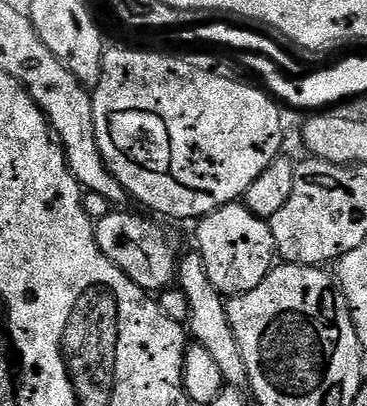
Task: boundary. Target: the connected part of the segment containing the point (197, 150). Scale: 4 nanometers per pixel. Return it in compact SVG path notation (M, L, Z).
M136 48L140 50L110 50L107 49L102 55L102 75L98 77L98 85L93 87L92 97L94 99L94 119L96 120L96 144L100 144L100 156L104 156L104 164L108 168L108 172L112 172L112 176L116 176L116 180L124 189L131 199L135 198L142 206L147 206L155 215L163 214L166 218L194 218L193 220L201 220L214 210L218 210L221 206L229 206L237 203L248 192L248 184L252 184L252 180L256 180L256 176L260 176L260 172L264 172L264 168L268 168L268 164L272 164L274 158L279 157L283 153L282 150L282 130L284 131L284 114L280 109L279 103L265 89L257 90L254 86L249 86L246 82L237 82L234 78L225 78L222 74L213 74L210 70L201 70L198 66L193 66L190 62L185 62L182 58L173 58L170 54L149 54L148 51L142 50L146 48Z

